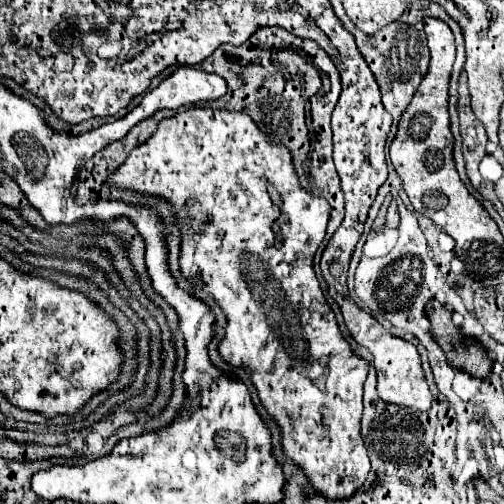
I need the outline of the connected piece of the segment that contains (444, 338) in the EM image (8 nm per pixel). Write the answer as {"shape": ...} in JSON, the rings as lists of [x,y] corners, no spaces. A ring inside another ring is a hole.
{"shape":[[[429,301],[425,311],[431,321],[433,339],[443,349],[447,363],[453,369],[469,373],[471,377],[485,379],[491,373],[491,363],[493,363],[487,357],[487,351],[475,339],[465,337],[455,327],[451,323],[451,313],[437,301]]]}

